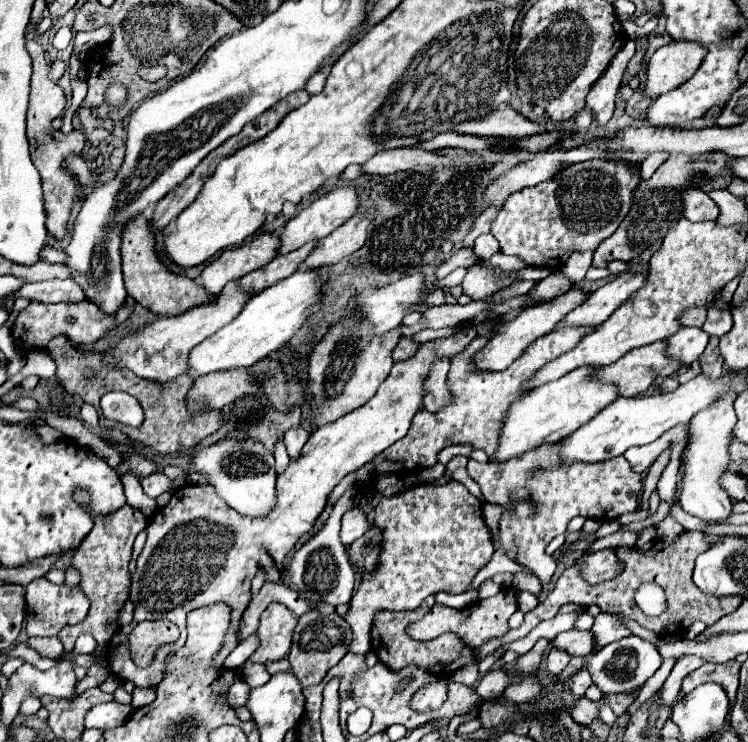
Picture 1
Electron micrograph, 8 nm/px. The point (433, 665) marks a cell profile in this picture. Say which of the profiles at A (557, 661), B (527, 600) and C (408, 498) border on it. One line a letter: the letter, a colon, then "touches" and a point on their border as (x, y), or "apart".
A: apart
B: apart
C: touches (372, 619)

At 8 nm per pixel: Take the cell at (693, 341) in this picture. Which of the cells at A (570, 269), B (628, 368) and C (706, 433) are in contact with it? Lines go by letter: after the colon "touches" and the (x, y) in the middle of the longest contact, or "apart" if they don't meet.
A: apart
B: touches (671, 356)
C: apart

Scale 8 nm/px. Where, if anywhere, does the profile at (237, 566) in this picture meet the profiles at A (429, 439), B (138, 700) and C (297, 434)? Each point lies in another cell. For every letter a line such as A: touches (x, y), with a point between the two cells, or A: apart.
A: touches (398, 439)
B: touches (144, 687)
C: touches (301, 450)

